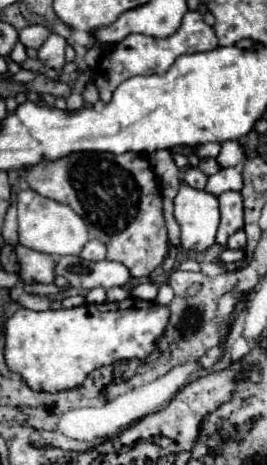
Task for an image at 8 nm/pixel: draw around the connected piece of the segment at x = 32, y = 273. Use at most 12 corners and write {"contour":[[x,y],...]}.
{"contour":[[16,244],[20,276],[50,284],[54,256]]}

